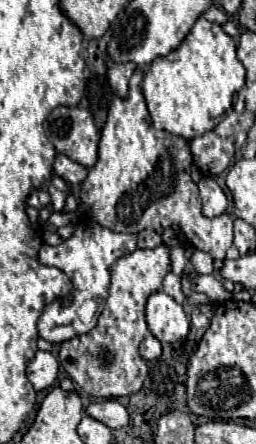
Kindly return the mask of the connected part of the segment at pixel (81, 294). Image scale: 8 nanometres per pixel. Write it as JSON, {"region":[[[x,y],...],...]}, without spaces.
{"region":[[[79,221],[75,233],[67,241],[63,241],[55,247],[43,245],[39,249],[39,261],[43,265],[61,269],[71,279],[73,299],[69,305],[47,303],[47,307],[43,309],[43,313],[37,321],[39,337],[43,337],[49,343],[63,343],[67,339],[73,339],[77,335],[91,331],[97,324],[100,311],[98,303],[103,303],[107,299],[111,263],[123,255],[133,253],[135,249],[137,249],[137,235],[113,233],[95,221]]]}

